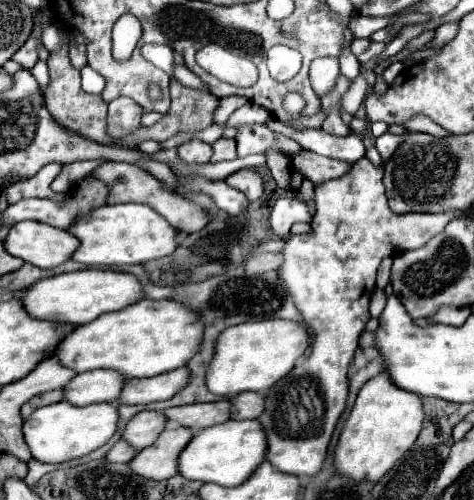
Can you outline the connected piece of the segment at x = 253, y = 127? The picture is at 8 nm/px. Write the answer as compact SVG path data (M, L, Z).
M241 124L235 128L237 136L237 156L249 156L249 154L259 154L269 150L271 146L279 146L281 150L285 150L287 154L297 154L301 150L301 146L295 140L289 140L281 134L271 132L265 124Z

